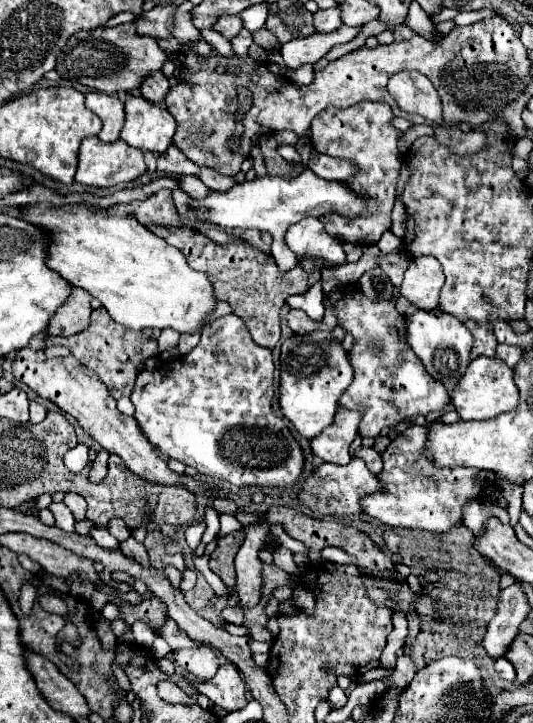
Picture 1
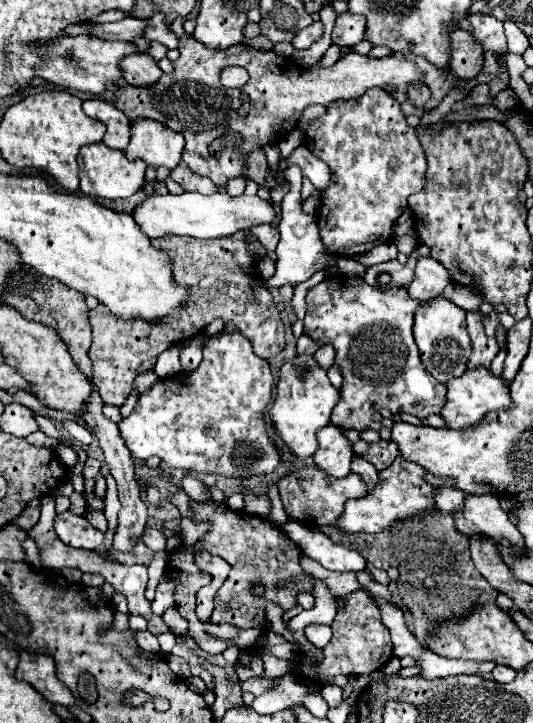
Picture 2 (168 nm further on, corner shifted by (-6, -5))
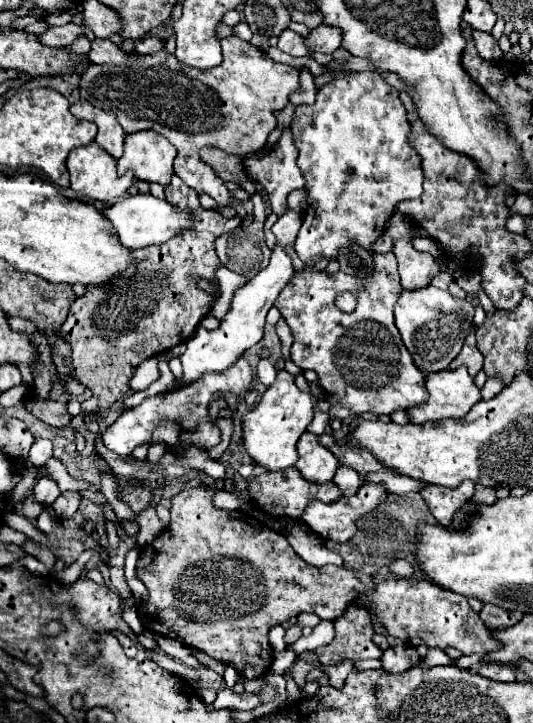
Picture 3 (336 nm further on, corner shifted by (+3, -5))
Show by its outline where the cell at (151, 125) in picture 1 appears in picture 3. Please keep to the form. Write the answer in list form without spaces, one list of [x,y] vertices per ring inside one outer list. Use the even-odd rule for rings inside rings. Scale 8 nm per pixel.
[[[143,130],[125,138],[125,154],[117,160],[119,174],[133,170],[139,180],[167,186],[173,176],[175,146],[161,134]]]

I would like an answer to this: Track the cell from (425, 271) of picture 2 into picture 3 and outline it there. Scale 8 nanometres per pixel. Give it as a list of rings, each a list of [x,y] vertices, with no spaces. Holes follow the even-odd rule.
[[[395,212],[393,218],[387,222],[385,232],[393,240],[393,254],[399,262],[399,276],[401,286],[405,290],[419,290],[431,284],[431,280],[441,272],[435,258],[427,252],[417,252],[411,244],[411,226],[405,218]]]

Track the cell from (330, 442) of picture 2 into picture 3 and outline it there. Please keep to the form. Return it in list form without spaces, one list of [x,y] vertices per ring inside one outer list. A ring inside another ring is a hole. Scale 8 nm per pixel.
[[[305,432],[299,440],[299,460],[295,464],[305,480],[311,482],[329,482],[335,476],[339,466],[337,456],[321,446],[319,438],[311,432]]]

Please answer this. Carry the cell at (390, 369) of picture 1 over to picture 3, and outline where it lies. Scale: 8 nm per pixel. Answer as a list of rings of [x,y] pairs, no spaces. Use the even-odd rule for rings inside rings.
[[[373,254],[373,260],[375,280],[367,288],[359,288],[359,280],[343,272],[327,274],[307,266],[295,274],[295,280],[275,300],[275,306],[293,332],[291,360],[301,370],[315,370],[319,374],[319,384],[325,388],[329,400],[329,416],[339,420],[363,412],[391,414],[395,410],[409,410],[429,398],[425,376],[413,364],[395,326],[393,306],[403,290],[395,254]],[[345,290],[357,296],[357,308],[349,314],[335,304],[335,298]]]

